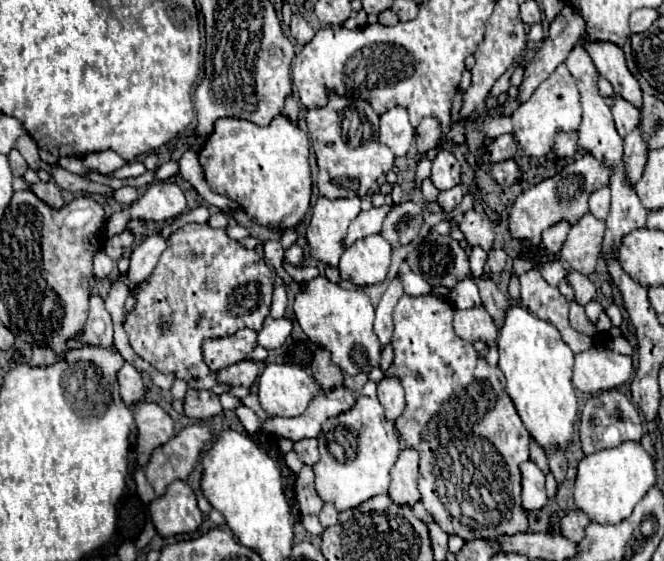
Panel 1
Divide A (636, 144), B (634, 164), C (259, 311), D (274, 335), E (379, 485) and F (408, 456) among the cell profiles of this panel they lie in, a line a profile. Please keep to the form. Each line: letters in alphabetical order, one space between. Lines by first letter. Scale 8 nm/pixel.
A B
C
D
E
F

